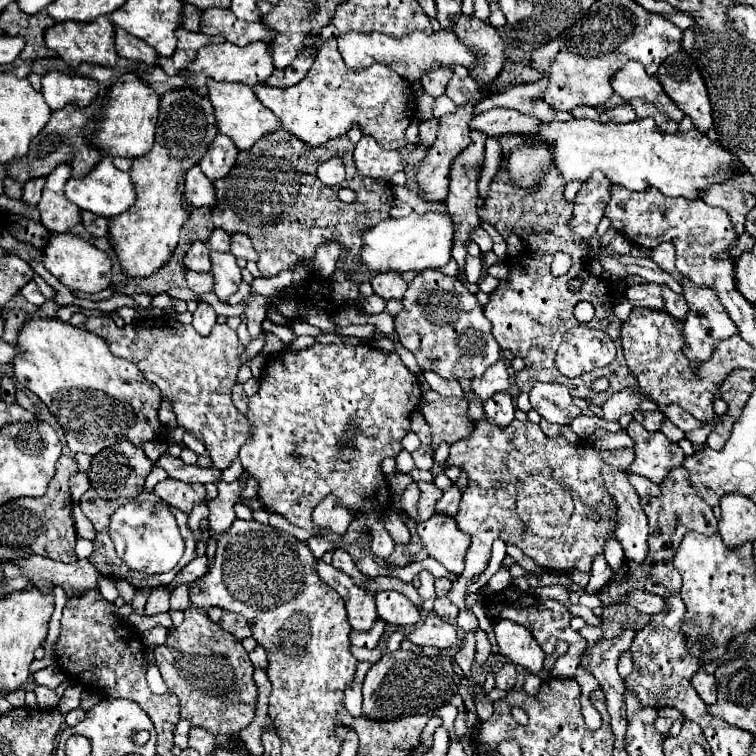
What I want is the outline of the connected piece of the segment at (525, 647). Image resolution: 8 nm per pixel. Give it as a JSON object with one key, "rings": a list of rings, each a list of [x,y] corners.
{"rings":[[[497,620],[493,624],[499,652],[507,656],[517,666],[527,668],[531,674],[537,674],[543,668],[545,654],[537,640],[533,638],[531,630],[515,624],[513,620]]]}

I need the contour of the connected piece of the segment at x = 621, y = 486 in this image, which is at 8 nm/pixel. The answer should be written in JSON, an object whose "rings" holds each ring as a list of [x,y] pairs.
{"rings":[[[605,464],[601,476],[605,480],[607,492],[613,496],[617,504],[619,524],[615,528],[615,536],[623,546],[625,558],[643,562],[647,556],[649,524],[639,504],[639,496],[629,482],[629,474],[619,472],[619,468],[611,468],[611,464]]]}

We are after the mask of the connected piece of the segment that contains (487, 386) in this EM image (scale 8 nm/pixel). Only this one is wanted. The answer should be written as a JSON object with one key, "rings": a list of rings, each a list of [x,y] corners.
{"rings":[[[499,360],[493,364],[481,378],[471,380],[471,388],[475,394],[479,394],[481,400],[487,400],[495,392],[503,392],[509,388],[509,368],[505,360]]]}

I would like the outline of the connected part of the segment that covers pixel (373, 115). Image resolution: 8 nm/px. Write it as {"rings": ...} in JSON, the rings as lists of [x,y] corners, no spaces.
{"rings":[[[327,40],[321,46],[311,70],[299,84],[295,84],[291,88],[283,88],[283,90],[259,84],[253,88],[253,92],[255,92],[255,96],[259,96],[259,100],[271,112],[275,112],[281,118],[281,130],[295,134],[297,138],[301,138],[303,142],[307,142],[311,146],[319,146],[341,134],[347,134],[351,130],[351,126],[357,124],[359,130],[365,136],[373,136],[381,148],[401,150],[405,146],[405,130],[411,124],[411,116],[413,116],[413,88],[407,80],[403,80],[399,74],[391,72],[391,68],[387,68],[383,64],[373,64],[371,68],[361,70],[361,72],[349,70],[345,66],[343,58],[339,56],[335,40]]]}

